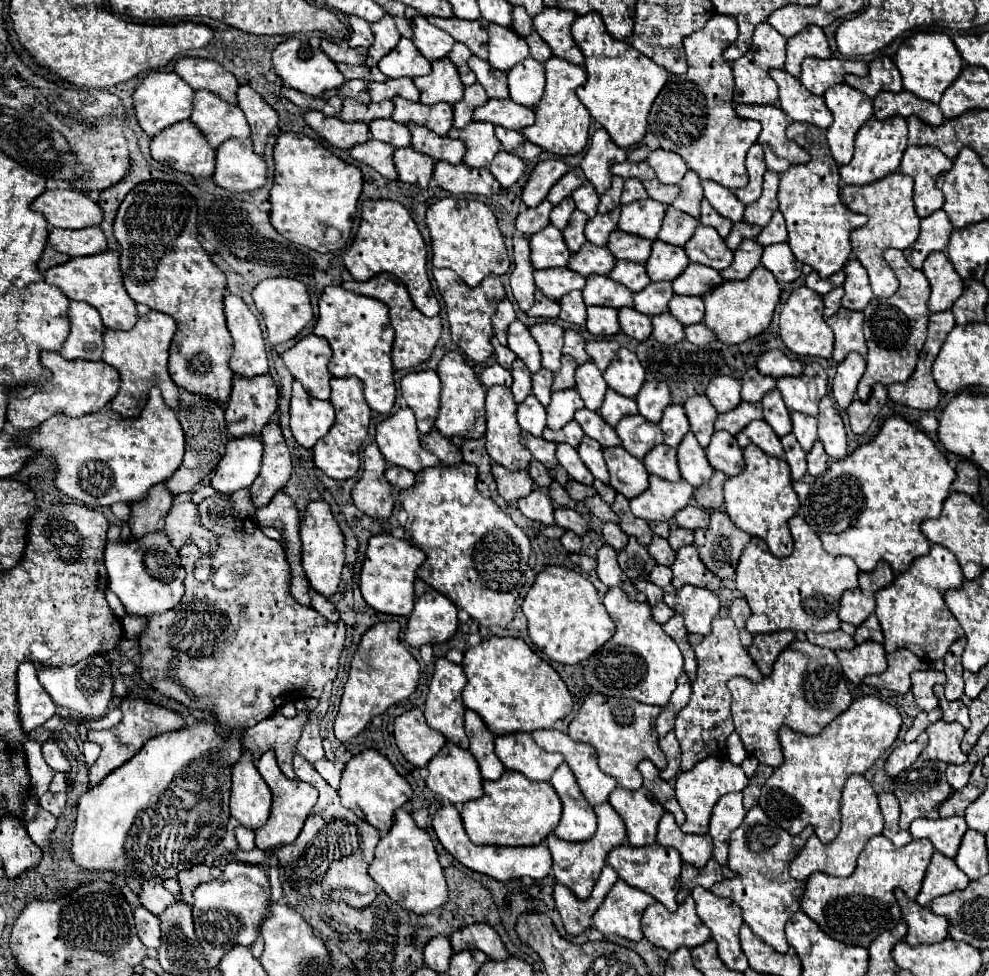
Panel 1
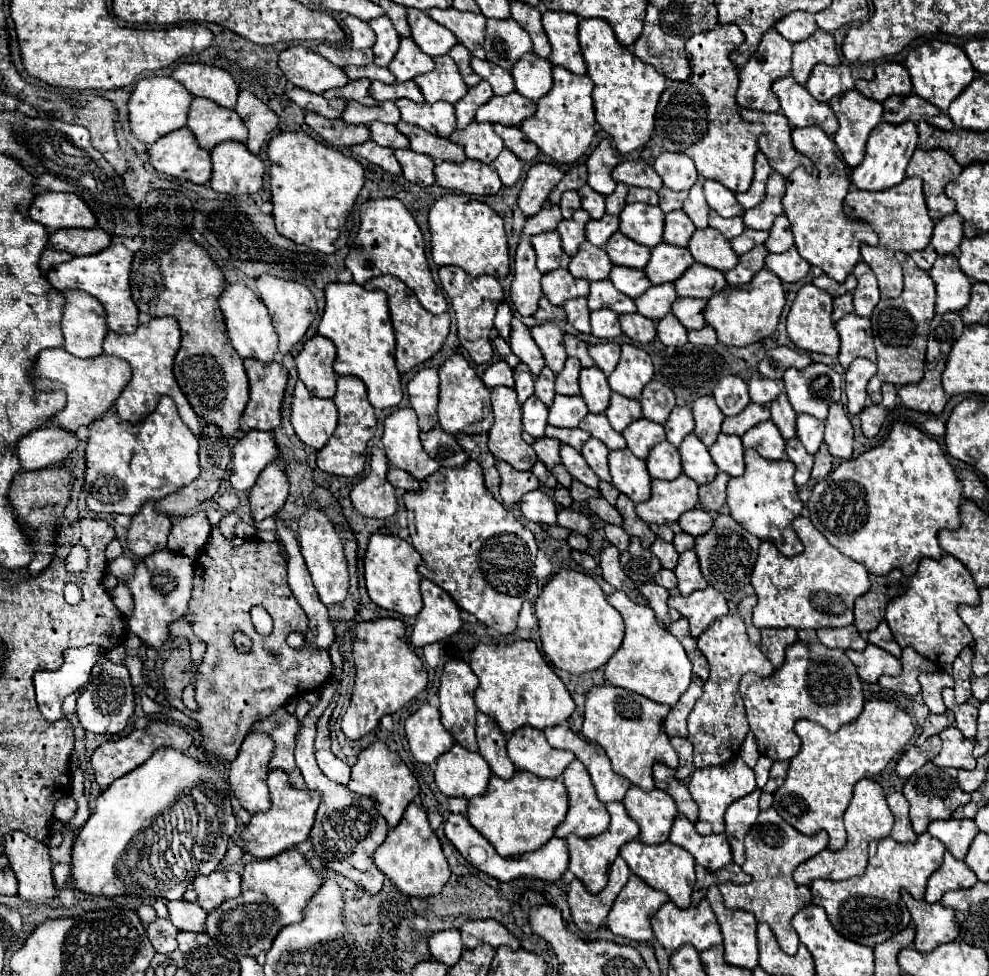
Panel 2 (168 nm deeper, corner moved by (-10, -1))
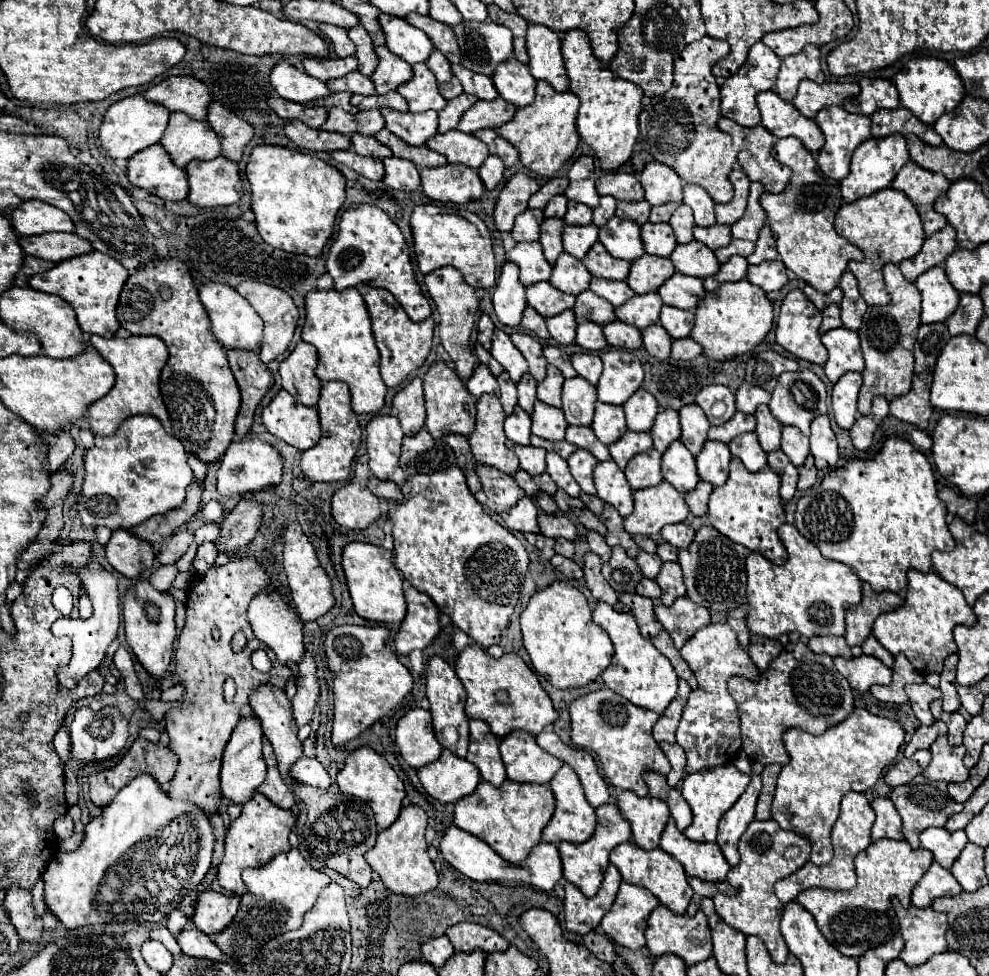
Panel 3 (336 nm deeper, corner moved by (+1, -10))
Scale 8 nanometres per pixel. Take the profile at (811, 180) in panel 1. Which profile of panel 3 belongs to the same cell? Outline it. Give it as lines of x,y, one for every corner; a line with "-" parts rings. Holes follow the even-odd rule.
789,136
779,138
773,146
775,158
793,170
789,186
781,194
765,192
761,206
767,212
769,228
777,238
777,250
783,264
801,280
817,288
819,292
831,292
845,272
851,260
861,260
863,254
857,246
851,246
835,232
835,214
843,204
837,182
825,178
819,172
815,156
803,146
801,140

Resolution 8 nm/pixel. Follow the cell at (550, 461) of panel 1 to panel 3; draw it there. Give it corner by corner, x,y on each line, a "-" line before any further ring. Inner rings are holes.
513,446
515,454
519,456
521,470
529,472
531,476
543,474
545,472
545,448
535,448
535,446

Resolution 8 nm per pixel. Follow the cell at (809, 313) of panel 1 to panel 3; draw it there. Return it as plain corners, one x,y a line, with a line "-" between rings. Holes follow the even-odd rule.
791,290
779,310
777,344
797,358
823,366
827,362
827,348
821,342
819,326
821,310
801,290

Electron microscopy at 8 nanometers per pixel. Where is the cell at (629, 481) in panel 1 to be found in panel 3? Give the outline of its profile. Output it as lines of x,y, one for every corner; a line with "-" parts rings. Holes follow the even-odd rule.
613,460
597,462
593,480
597,496
603,502
615,506
623,518
633,512
633,488
629,486
623,470

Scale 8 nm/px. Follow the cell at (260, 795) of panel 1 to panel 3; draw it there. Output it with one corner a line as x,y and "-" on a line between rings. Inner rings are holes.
247,718
235,726
231,740
225,746
223,766
221,766
221,794
231,804
239,804
239,806
247,804
253,798
257,786
265,780
267,764
261,754
261,736
263,736
263,730
261,730
259,722
255,718

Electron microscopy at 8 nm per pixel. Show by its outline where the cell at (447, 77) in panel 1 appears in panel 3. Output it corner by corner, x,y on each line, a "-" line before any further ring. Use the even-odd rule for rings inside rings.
425,64
413,66
415,76
401,84
397,92
407,100
411,112
425,112
425,110
443,110
447,100
439,94
435,74

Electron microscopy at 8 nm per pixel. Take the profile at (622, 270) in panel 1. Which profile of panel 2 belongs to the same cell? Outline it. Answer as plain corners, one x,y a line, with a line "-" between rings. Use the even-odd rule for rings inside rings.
616,265
612,267
608,279
614,283
614,287
618,291
628,295
630,299
636,299
638,295
642,295
652,285
644,271
630,269
630,267
616,267

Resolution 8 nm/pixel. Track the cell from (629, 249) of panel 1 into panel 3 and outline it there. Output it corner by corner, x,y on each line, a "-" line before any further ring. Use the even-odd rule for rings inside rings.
597,242
589,252
587,256
583,258
583,264
587,266
587,270
593,274
593,276
599,276
599,278
607,278
607,280
625,280
627,274
629,274
629,268
631,264
627,260
621,260
621,258
613,258
605,246
601,242

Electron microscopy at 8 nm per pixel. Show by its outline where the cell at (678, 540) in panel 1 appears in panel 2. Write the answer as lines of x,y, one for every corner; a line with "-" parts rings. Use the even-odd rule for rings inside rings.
678,533
672,543
674,543
674,547
676,547
678,553
682,553
682,551
686,551
686,549
694,549
694,539
692,539
692,535
688,535
688,533

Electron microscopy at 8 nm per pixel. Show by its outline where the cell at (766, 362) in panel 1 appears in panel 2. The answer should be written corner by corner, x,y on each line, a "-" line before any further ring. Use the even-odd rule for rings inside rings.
776,347
766,353
766,357
760,361
758,369
768,379
782,379
786,369
790,369
790,367
804,369
810,363
812,363
812,359
808,357
808,353
800,353
790,347

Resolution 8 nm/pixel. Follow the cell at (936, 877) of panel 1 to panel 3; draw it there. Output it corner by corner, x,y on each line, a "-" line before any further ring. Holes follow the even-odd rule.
933,862
931,868
923,874
923,878
913,888
911,904
915,908
927,908
927,906
931,906
931,900
935,900
939,896
955,896
961,890
963,888
955,880
955,876
949,870
945,870
943,866
939,866
937,862

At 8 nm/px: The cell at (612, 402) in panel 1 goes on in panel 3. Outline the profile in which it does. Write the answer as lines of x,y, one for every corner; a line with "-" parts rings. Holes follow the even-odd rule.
597,402
595,406
595,418
591,424
595,436
605,444
613,444
615,440
619,440
625,432
627,432
627,424
625,424
625,414
621,406
613,406
613,404
601,404

